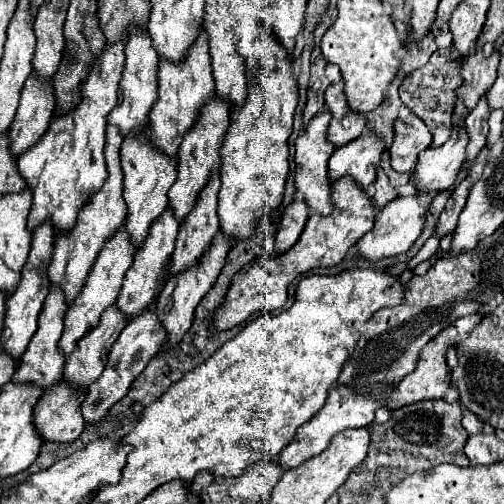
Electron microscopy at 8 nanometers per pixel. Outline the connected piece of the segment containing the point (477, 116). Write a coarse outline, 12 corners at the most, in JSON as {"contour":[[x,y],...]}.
{"contour":[[485,97],[465,119],[467,161],[485,147],[491,115]]}

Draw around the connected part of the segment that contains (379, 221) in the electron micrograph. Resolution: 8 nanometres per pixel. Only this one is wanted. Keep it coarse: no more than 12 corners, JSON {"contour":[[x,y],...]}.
{"contour":[[421,193],[395,197],[357,241],[373,261],[405,253],[421,235]]}

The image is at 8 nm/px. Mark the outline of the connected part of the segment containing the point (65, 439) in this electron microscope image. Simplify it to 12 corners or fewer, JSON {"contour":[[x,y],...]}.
{"contour":[[51,387],[33,411],[43,441],[73,443],[85,429],[85,395]]}

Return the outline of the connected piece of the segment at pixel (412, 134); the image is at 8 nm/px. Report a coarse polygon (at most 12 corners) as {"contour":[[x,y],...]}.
{"contour":[[413,113],[395,121],[391,167],[411,173],[431,145],[427,125]]}

